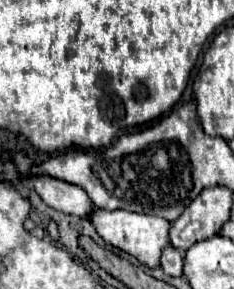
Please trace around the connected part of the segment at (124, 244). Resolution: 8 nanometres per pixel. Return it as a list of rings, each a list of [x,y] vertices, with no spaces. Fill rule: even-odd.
[[[95,210],[91,214],[91,224],[95,226],[95,230],[99,232],[99,236],[113,248],[119,248],[127,254],[131,254],[133,258],[137,258],[141,264],[149,266],[149,268],[159,268],[159,260],[161,254],[167,246],[171,246],[169,240],[169,222],[157,216],[147,216],[147,214],[135,214],[135,212],[127,212],[127,210],[115,210],[115,212],[107,212],[107,210]]]

